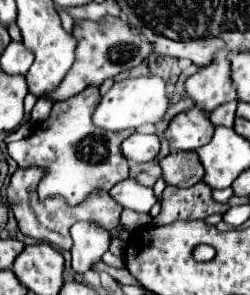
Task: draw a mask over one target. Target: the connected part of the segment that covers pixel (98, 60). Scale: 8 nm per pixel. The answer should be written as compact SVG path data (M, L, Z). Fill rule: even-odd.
M106 16L98 22L80 20L74 24L72 32L74 32L74 38L78 38L76 60L68 70L68 74L64 76L64 80L60 82L60 86L54 92L46 94L50 100L68 100L70 96L80 94L88 86L100 86L100 82L104 82L106 78L114 78L116 74L138 66L144 58L152 54L152 44L146 38L134 34L130 24L122 18Z

